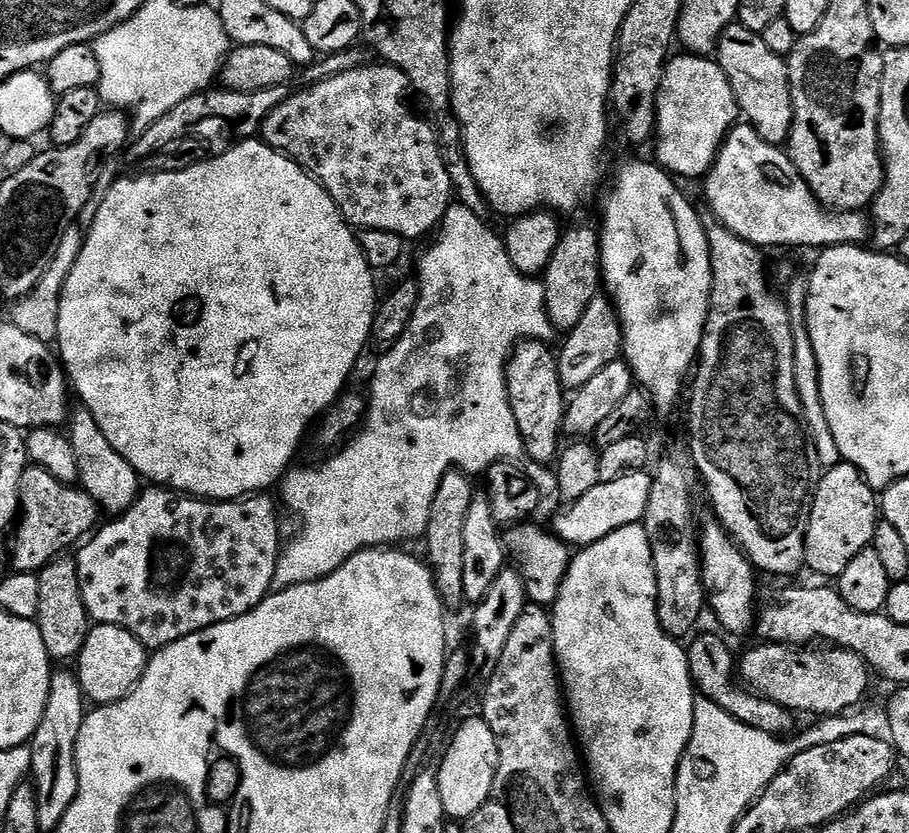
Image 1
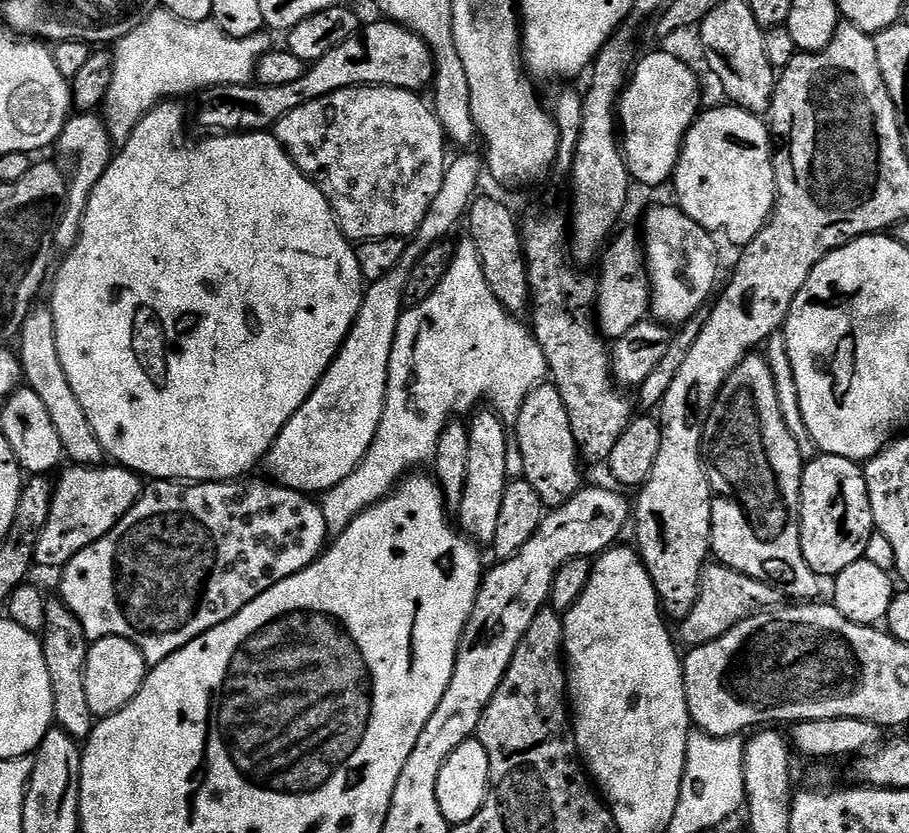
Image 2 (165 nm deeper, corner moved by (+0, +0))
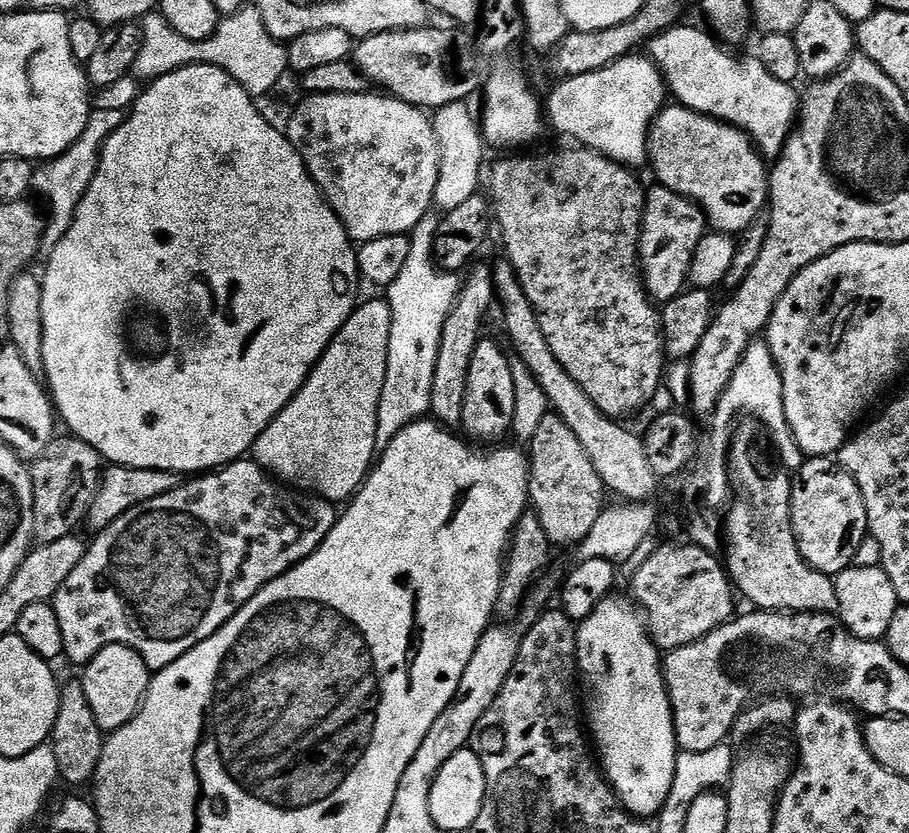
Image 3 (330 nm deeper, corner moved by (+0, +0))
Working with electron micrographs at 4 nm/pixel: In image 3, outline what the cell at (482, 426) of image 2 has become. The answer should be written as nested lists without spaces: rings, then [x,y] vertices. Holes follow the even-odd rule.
[[[488,338],[481,339],[479,346],[474,350],[474,359],[470,362],[470,378],[466,382],[466,406],[463,407],[463,431],[468,431],[469,437],[477,436],[485,445],[492,446],[504,435],[513,431],[515,422],[515,386],[514,374],[512,373],[513,361],[507,354]]]

